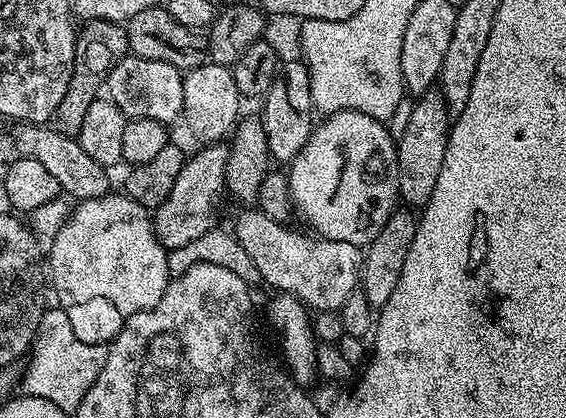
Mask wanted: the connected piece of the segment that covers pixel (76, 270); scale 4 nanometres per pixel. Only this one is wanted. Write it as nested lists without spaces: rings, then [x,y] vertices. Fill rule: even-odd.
[[[107,193],[95,199],[81,200],[71,210],[70,216],[68,216],[63,227],[53,235],[48,243],[50,245],[50,263],[48,259],[49,286],[51,283],[54,286],[55,293],[58,294],[57,306],[62,307],[64,313],[68,313],[68,321],[72,321],[72,333],[76,333],[76,337],[80,337],[80,341],[88,341],[88,345],[109,344],[111,339],[118,336],[120,329],[128,321],[128,317],[132,317],[137,311],[143,311],[146,307],[154,307],[156,301],[166,292],[166,286],[169,285],[172,278],[168,269],[168,252],[156,237],[151,212],[147,208],[141,207],[136,201],[132,201],[129,195],[125,193],[114,194]]]

